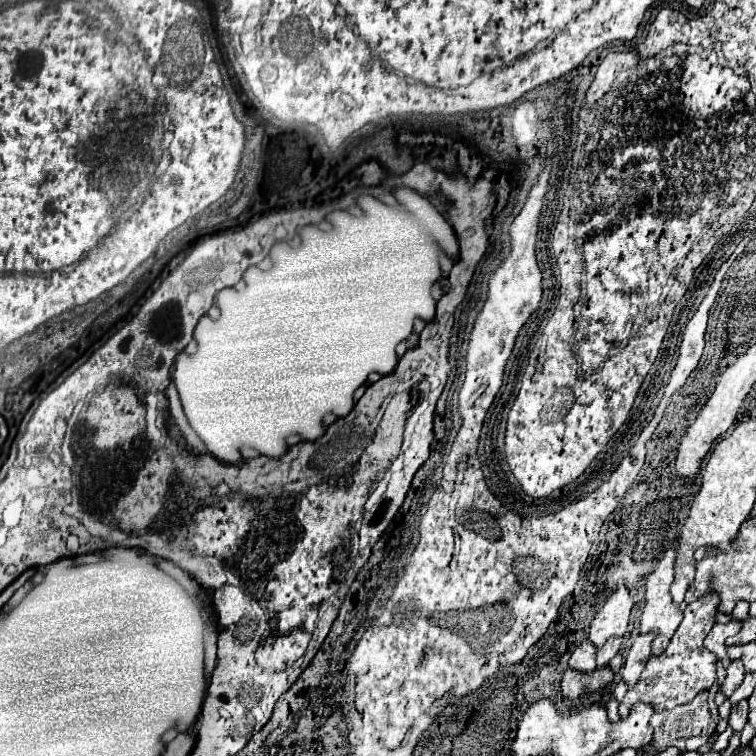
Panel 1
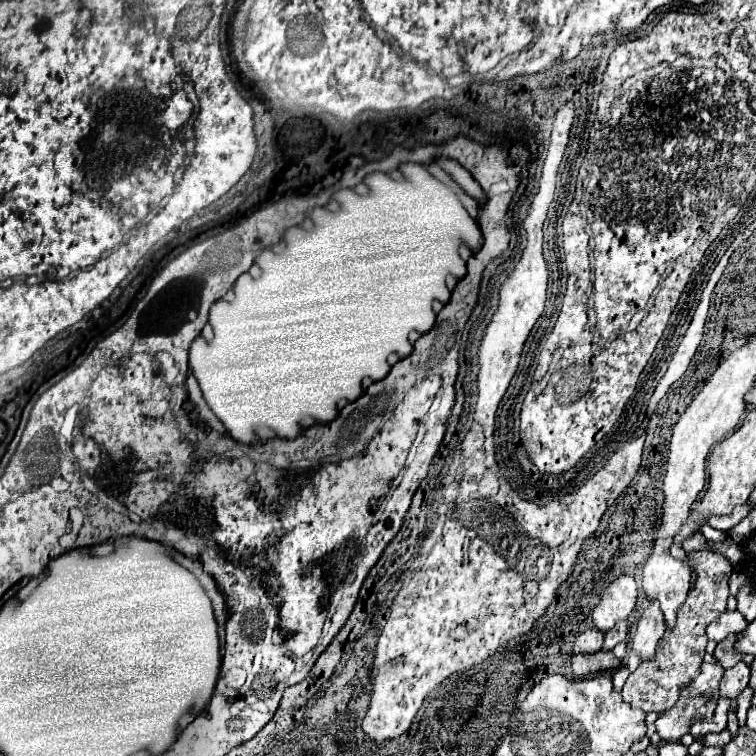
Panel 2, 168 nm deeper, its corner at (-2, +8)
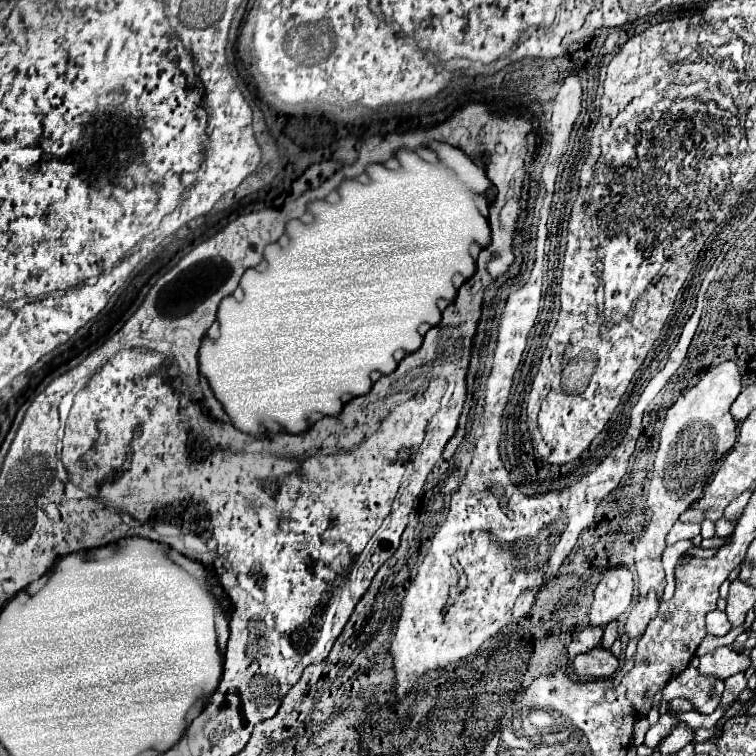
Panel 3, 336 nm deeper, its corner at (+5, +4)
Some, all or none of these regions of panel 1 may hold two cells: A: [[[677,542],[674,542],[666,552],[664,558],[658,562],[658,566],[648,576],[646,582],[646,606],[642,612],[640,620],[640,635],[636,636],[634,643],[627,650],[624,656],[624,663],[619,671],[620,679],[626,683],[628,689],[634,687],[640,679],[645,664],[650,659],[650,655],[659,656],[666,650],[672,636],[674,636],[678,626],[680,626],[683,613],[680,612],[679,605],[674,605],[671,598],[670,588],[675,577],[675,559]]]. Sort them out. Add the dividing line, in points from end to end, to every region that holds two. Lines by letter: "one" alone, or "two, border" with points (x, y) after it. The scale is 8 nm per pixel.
A: two, border (640, 635), (652, 630), (655, 632), (650, 644), (651, 654)

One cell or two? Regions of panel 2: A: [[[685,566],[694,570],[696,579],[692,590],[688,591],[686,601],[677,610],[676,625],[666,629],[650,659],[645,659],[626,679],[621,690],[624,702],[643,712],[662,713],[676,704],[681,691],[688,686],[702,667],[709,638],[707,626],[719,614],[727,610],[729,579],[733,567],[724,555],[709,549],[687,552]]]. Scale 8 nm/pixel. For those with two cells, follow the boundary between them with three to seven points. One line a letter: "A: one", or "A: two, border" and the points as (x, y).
A: one

